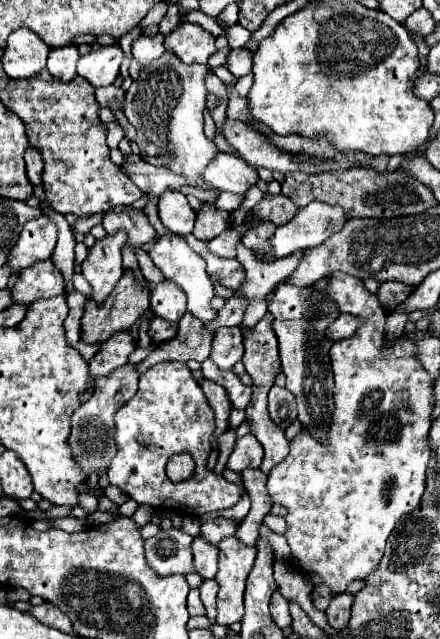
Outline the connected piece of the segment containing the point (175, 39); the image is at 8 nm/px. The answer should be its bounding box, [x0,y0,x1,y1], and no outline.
[164,22,216,64]

